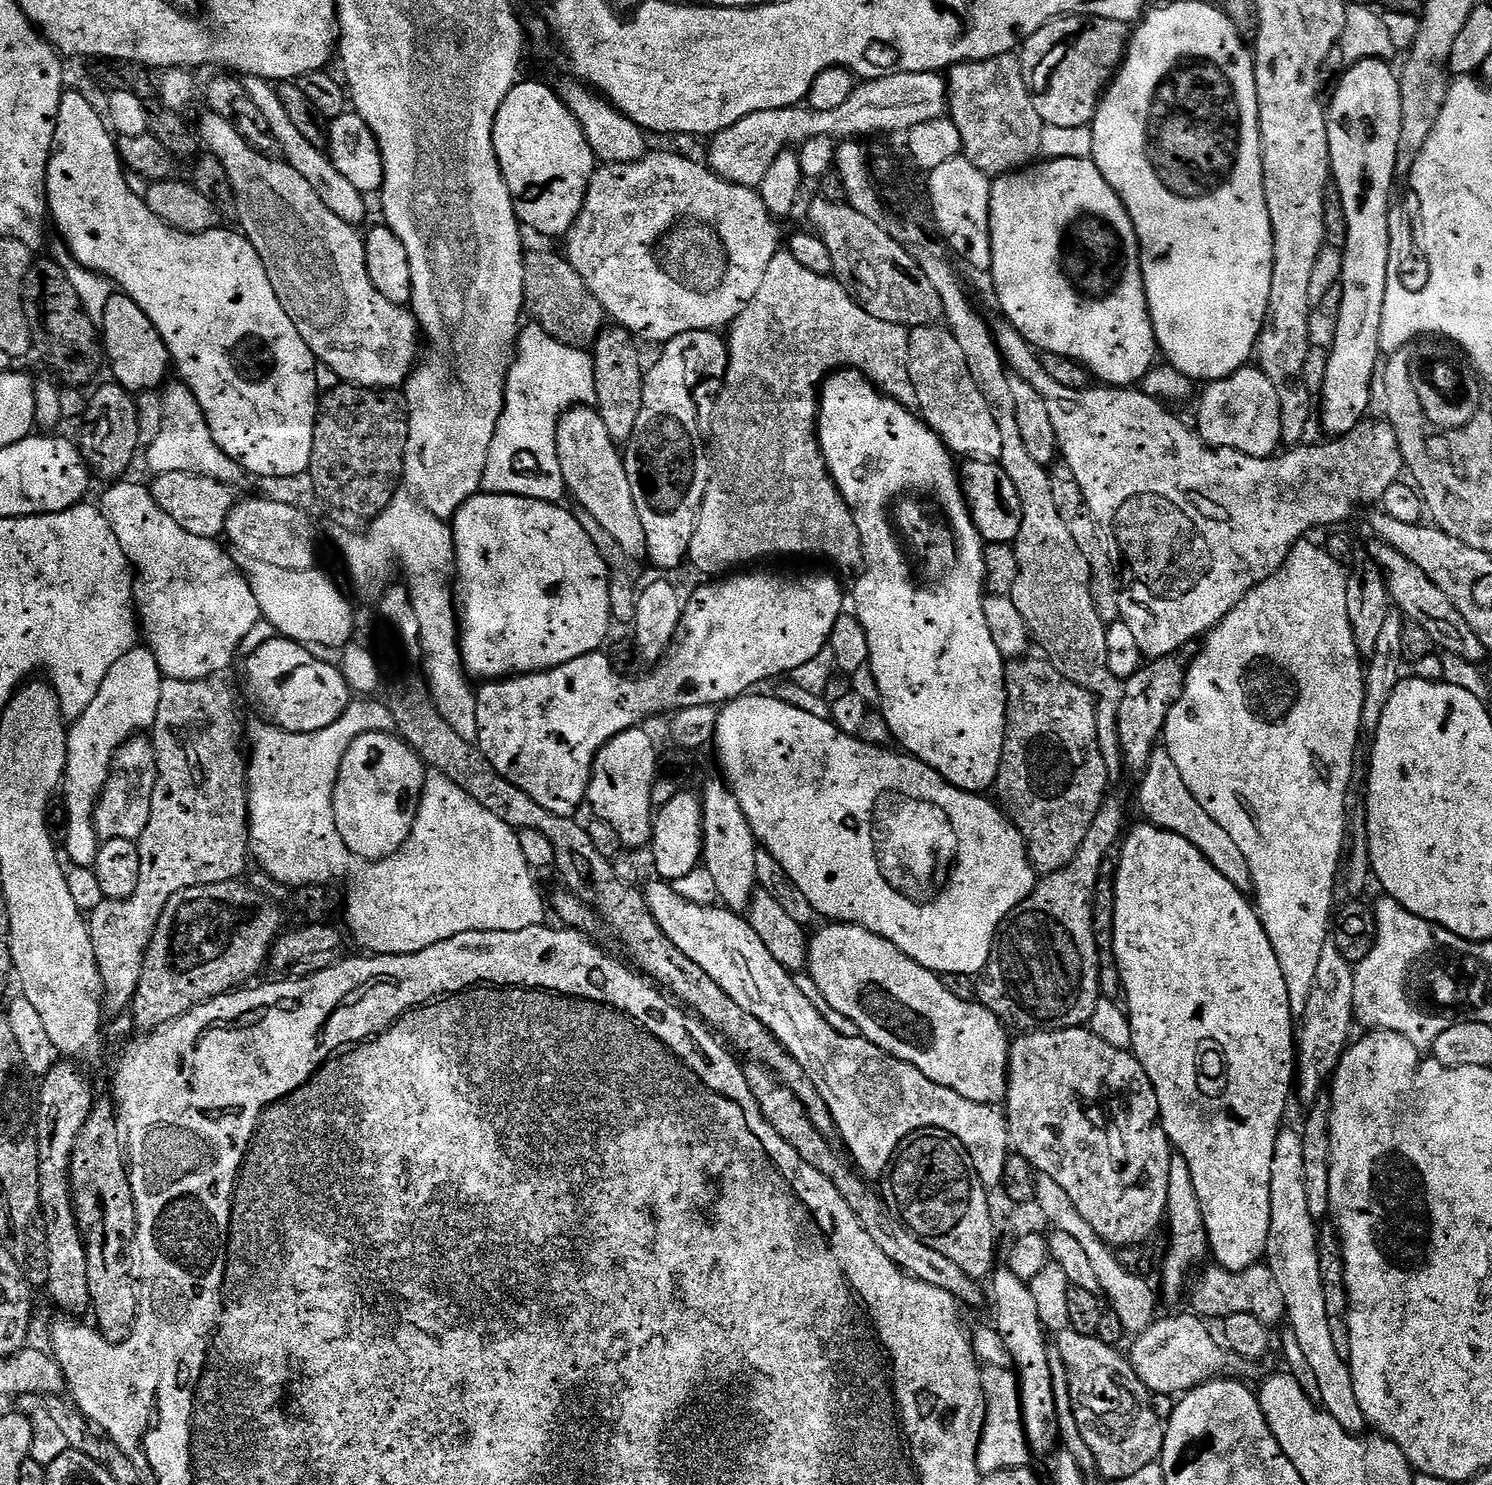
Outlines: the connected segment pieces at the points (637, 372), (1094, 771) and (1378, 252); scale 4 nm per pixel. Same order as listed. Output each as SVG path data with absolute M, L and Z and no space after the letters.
M619 326L605 327L590 351L594 362L594 390L596 391L596 412L602 418L610 438L618 446L628 443L638 414L644 405L644 372L640 368L638 341L632 333Z
M1031 656L1011 661L1004 670L1008 729L1004 735L1004 753L998 766L994 793L999 807L1022 834L1032 867L1037 873L1047 874L1062 870L1072 861L1074 854L1078 854L1086 838L1086 830L1090 830L1090 822L1094 822L1098 810L1104 805L1104 791L1108 788L1110 777L1098 746L1095 700L1082 686L1058 674L1047 659Z
M1358 60L1355 61L1344 72L1339 80L1336 93L1332 103L1326 108L1328 117L1328 163L1330 165L1330 176L1334 181L1334 187L1341 196L1342 210L1345 211L1346 226L1349 227L1346 244L1342 249L1344 261L1342 262L1342 274L1338 285L1340 296L1340 313L1336 316L1336 333L1332 336L1332 344L1328 348L1328 365L1326 366L1326 382L1322 390L1318 393L1318 420L1324 423L1324 428L1332 438L1339 438L1354 430L1365 419L1368 407L1372 404L1372 375L1377 375L1376 359L1382 356L1380 351L1380 331L1382 330L1382 310L1386 306L1386 282L1388 281L1388 271L1390 270L1390 258L1392 257L1392 222L1393 213L1390 211L1392 200L1392 183L1398 180L1396 174L1396 159L1398 158L1398 138L1402 135L1402 94L1400 93L1400 78L1394 71L1392 72L1391 63L1388 60Z

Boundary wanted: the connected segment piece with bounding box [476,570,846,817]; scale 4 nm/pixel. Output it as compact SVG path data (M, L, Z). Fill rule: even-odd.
M748 570L743 574L732 574L727 578L716 578L711 582L704 582L708 584L693 590L692 597L689 600L687 597L682 604L680 631L676 633L676 638L664 659L659 661L656 667L653 667L656 669L649 676L641 675L639 678L619 676L607 655L603 651L599 651L591 652L590 655L582 658L574 658L574 662L566 662L562 666L551 668L548 672L530 672L527 676L514 676L485 683L476 694L476 705L478 706L478 738L476 744L480 753L488 759L490 766L494 766L494 770L498 770L498 774L502 774L502 778L506 778L510 782L514 782L514 786L526 790L526 794L530 794L530 798L534 798L534 802L538 802L538 806L546 806L546 810L550 810L559 816L575 817L580 804L582 808L585 803L596 755L618 734L643 725L645 723L643 720L647 716L656 716L659 712L669 711L668 713L671 713L673 710L691 710L707 704L723 706L729 700L736 700L742 695L751 693L755 689L752 688L755 684L760 684L763 680L770 679L771 676L784 678L789 674L796 674L792 672L806 667L820 651L823 653L827 649L828 639L834 630L834 622L838 622L838 618L845 611L844 596L846 600L846 592L840 589L839 582L832 576L775 576L772 572L752 571L756 570Z

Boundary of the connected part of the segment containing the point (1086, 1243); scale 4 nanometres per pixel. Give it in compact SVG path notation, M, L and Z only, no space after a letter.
M1037 1175L1034 1204L1035 1207L1040 1207L1041 1214L1049 1220L1049 1225L1052 1228L1071 1234L1082 1246L1082 1250L1092 1265L1094 1275L1098 1278L1098 1286L1103 1299L1111 1312L1118 1314L1125 1333L1145 1332L1158 1316L1156 1296L1152 1293L1151 1286L1148 1285L1149 1281L1145 1277L1130 1274L1122 1267L1120 1257L1114 1251L1113 1245L1106 1243L1098 1234L1094 1234L1094 1226L1090 1226L1090 1222L1086 1222L1086 1218L1082 1218L1082 1214L1078 1214L1074 1202L1070 1202L1069 1196L1066 1195L1066 1190L1062 1190L1062 1186L1058 1186L1058 1182L1054 1182L1054 1178Z

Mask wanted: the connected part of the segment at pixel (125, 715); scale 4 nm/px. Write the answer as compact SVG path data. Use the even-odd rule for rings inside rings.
M146 646L132 648L110 666L110 674L106 674L94 702L86 706L86 714L80 715L68 728L68 761L62 781L64 808L68 811L68 837L64 844L68 847L71 863L77 868L91 868L96 863L98 837L94 810L112 759L125 741L151 729L158 714L158 698L162 698L165 679L154 654Z

